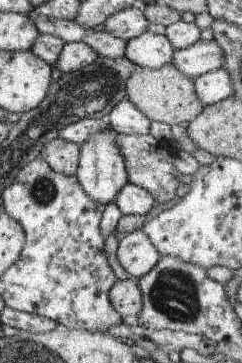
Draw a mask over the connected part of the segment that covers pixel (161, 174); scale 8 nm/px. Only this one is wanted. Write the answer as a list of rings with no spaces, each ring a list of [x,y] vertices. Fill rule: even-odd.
[[[149,133],[143,136],[118,134],[117,144],[124,156],[127,178],[130,183],[144,188],[153,197],[156,204],[174,199],[176,189],[181,184],[179,178],[182,175],[177,173],[174,167],[174,155],[168,149],[164,149],[160,141]]]

